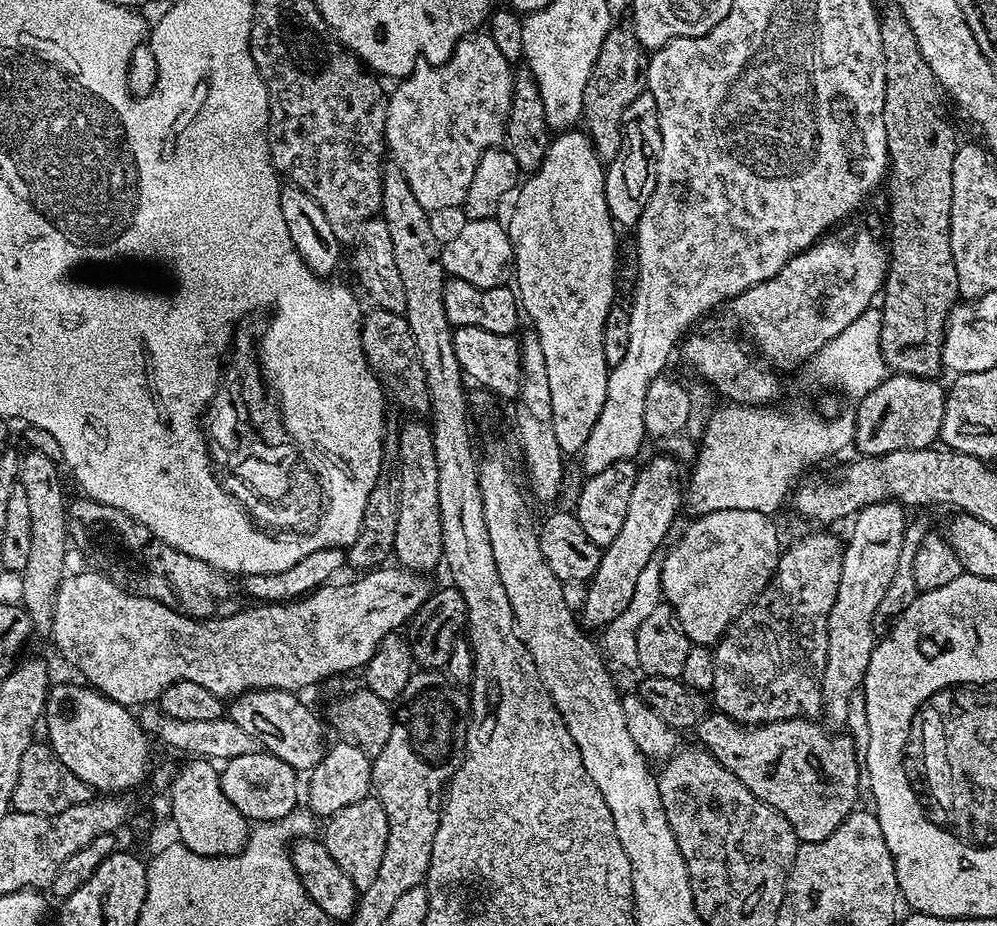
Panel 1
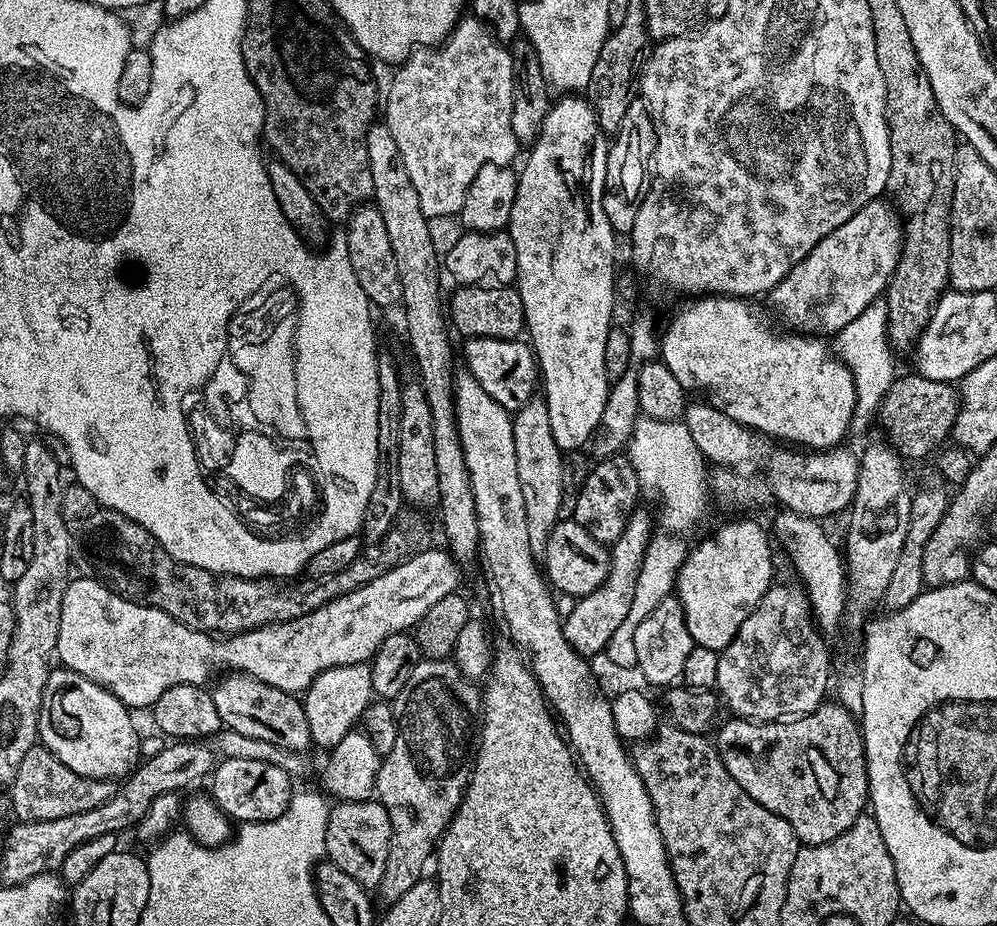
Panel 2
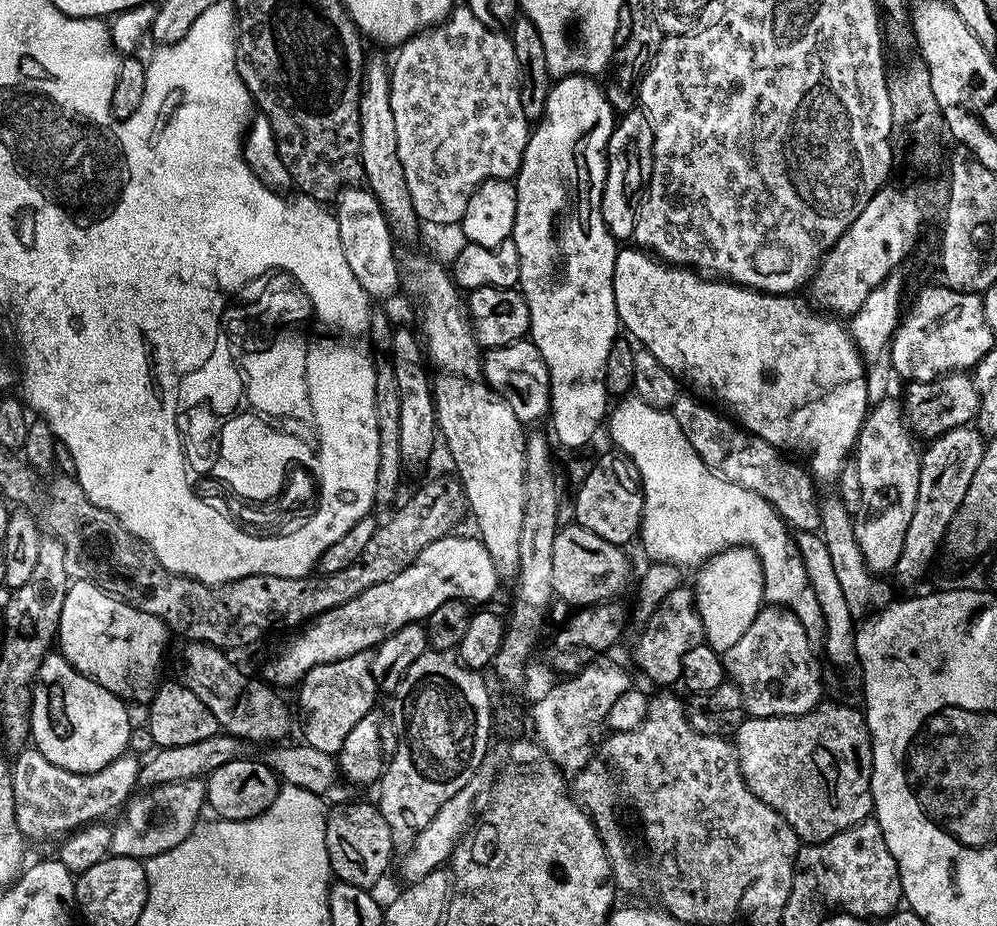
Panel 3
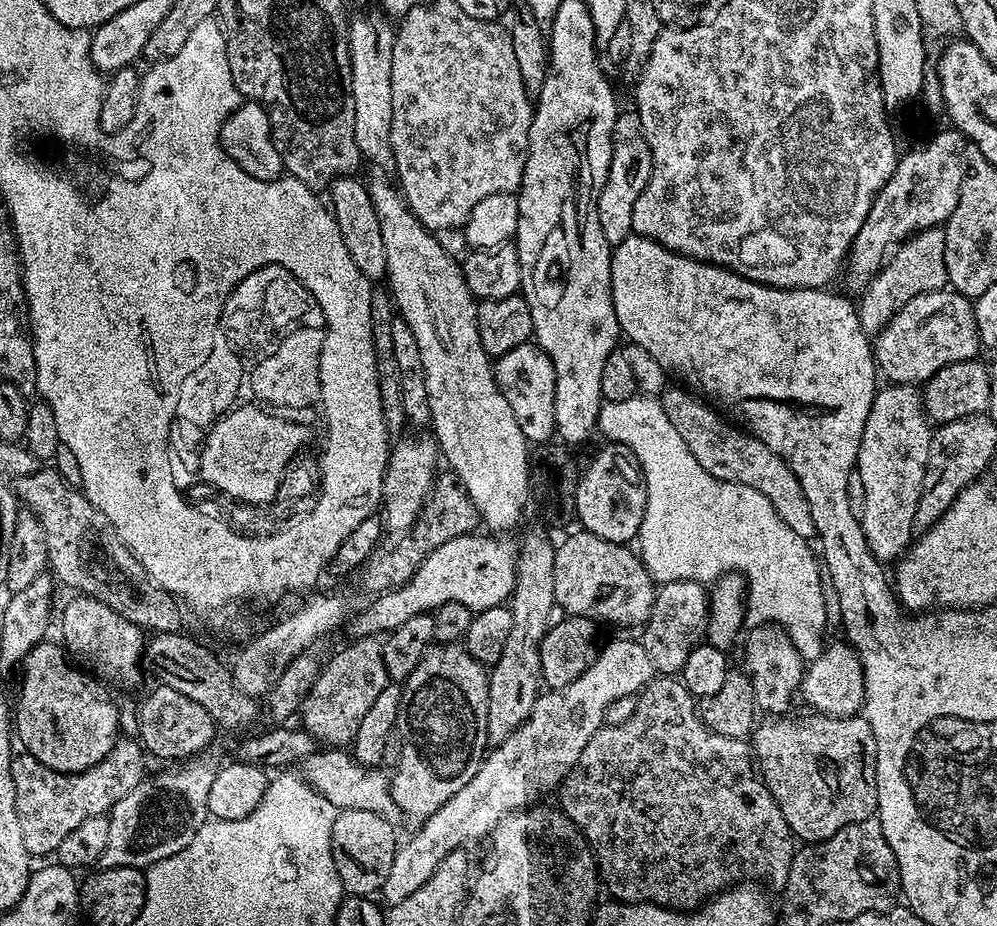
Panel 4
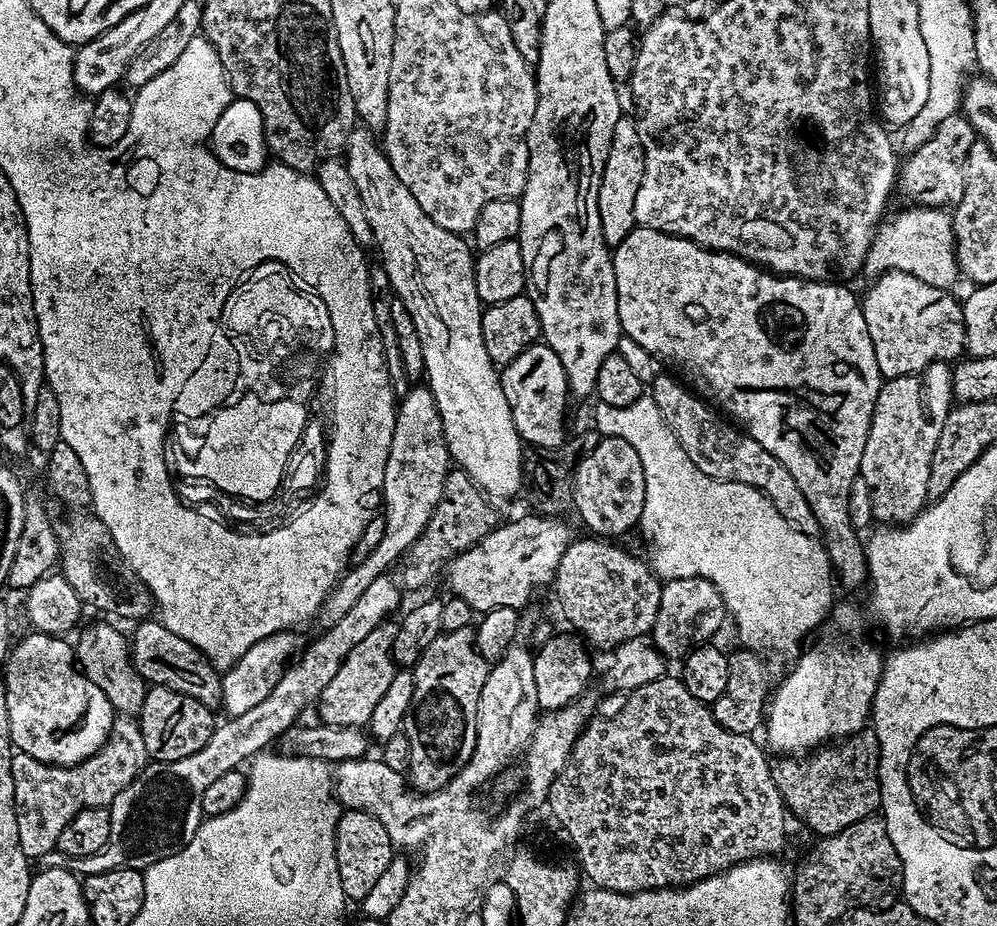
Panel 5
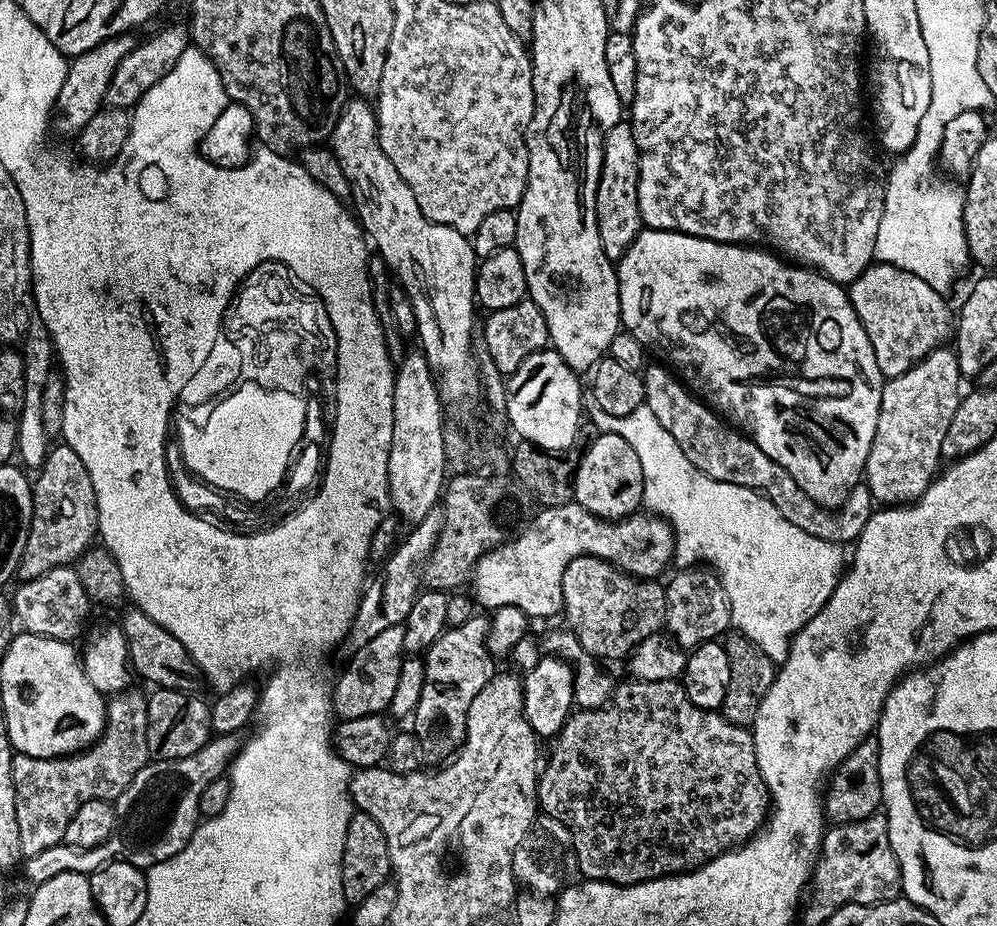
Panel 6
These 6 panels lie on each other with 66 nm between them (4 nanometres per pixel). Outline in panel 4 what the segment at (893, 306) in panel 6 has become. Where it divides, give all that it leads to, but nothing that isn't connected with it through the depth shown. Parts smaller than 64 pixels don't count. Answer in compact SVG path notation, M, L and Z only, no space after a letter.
M933 290L910 298L880 329L874 359L885 381L916 386L947 364L973 359L981 348L973 301L955 290Z

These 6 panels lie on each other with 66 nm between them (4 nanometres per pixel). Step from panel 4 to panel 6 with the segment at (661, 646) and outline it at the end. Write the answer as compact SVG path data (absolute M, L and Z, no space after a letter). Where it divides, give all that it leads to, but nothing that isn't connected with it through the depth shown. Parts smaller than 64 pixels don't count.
M688 566L680 570L672 581L667 581L664 628L681 648L691 650L708 640L723 637L731 623L726 590L715 571L704 566Z

